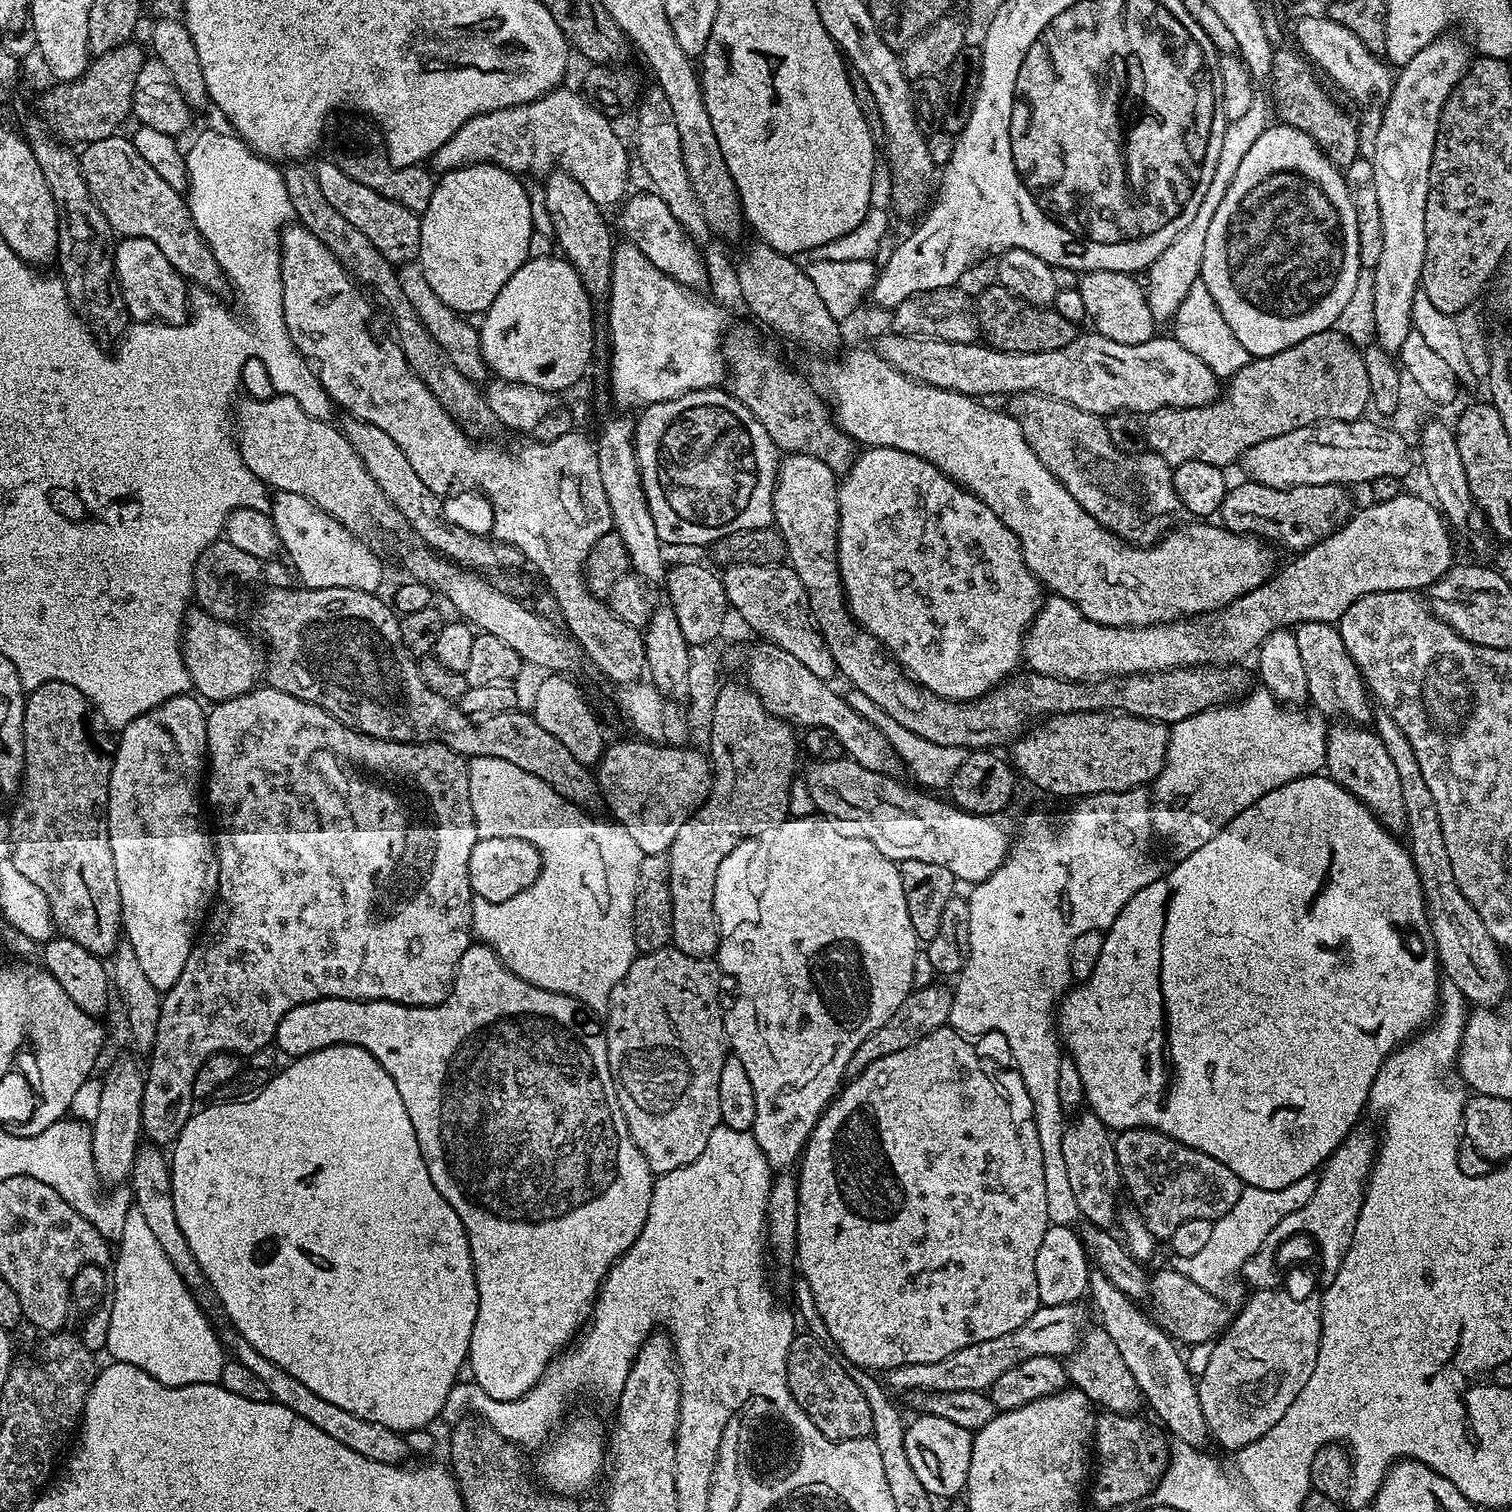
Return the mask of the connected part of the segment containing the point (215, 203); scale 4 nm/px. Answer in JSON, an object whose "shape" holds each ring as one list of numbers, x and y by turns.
{"shape":[[228,130,202,133,186,148,184,162,188,175,188,215,212,249,221,272,229,281,236,283,238,292,248,292,248,300,256,304,256,316,260,316,260,324,268,324,268,316,272,316,272,320,276,320,276,316,283,316,280,233,293,219,294,213,281,169,273,161,257,156,239,136]]}

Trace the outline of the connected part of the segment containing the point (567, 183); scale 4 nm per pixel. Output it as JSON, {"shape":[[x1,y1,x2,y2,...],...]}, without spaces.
{"shape":[[549,171,546,179,548,181,544,184,544,208,548,211,549,218,552,219,550,232,562,253,563,259,567,260,575,268,576,273,580,275,580,281,584,283,584,289,588,291,589,296,593,298,607,297,612,291,614,239,612,240,612,232,608,229,603,214,600,213,603,212,601,205,596,204,594,198,590,198,590,194,586,194,586,190,582,190,582,186,578,186,578,182,574,178,570,178,565,172]]}

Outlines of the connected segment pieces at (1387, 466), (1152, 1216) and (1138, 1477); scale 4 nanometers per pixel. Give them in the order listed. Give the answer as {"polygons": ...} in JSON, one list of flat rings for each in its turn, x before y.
{"polygons":[[[1368,418,1359,420,1322,420,1318,424,1302,426,1302,430,1290,430,1290,434,1278,434,1278,438,1266,438,1258,446,1250,446,1242,457,1242,465,1248,471,1249,481,1271,488,1293,488,1294,486,1318,486,1319,484,1367,485,1382,475,1407,477,1408,444,1396,432,1384,433]],[[1125,1128,1115,1133,1112,1141,1116,1155,1116,1169,1120,1171,1123,1191,1128,1191,1132,1199,1131,1206,1135,1214,1153,1236,1156,1242,1171,1241,1174,1230,1182,1226,1182,1222,1191,1220,1221,1220,1238,1202,1246,1185,1222,1162,1210,1158,1210,1154,1202,1154,1154,1128]],[[1107,1410,1096,1416,1094,1456,1097,1461,1100,1459,1100,1469,1097,1472,1095,1469,1094,1479,1090,1484,1090,1500,1100,1508,1120,1508,1123,1504,1132,1504,1135,1500,1142,1499,1143,1496,1145,1499,1168,1469,1169,1437,1155,1423,1147,1424,1140,1418,1136,1414,1119,1416,1117,1412]]]}

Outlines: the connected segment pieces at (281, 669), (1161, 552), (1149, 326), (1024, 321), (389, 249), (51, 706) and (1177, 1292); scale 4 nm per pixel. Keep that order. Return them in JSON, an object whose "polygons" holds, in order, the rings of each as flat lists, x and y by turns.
{"polygons":[[[295,586,296,588,272,588,260,600,260,605,256,608,256,613,252,616,252,624,256,627,258,635,264,639,263,647,266,649,266,667,263,669,262,676,266,681,267,687,277,688,286,694,294,694,294,698,302,698,302,702,310,702,322,710,326,710,338,722,342,722,347,728,354,728,357,732,373,736,379,740,389,740,390,742,402,742,403,744,431,744,439,741,445,744,450,750,454,750,458,755,471,758,473,756,489,756,490,758,502,758,506,762,514,762,518,770,526,770,526,774,534,774,546,782,562,798,566,798,571,804,589,806,588,804,597,803,598,792,596,779,590,771,589,765,578,762,554,734,549,734,547,730,542,730,538,722,527,711,513,710,511,712,464,712,460,709,459,703,442,698,442,694,434,694,426,682,422,682,419,663,414,659,412,653,406,650,402,642,400,633,400,616,394,611,391,603,387,599,379,600,381,597,374,592,366,590,354,590,353,588,306,588]],[[856,346,851,350,845,351,848,353,841,358,840,364,830,365,828,373,824,376,824,384,828,387,828,392,826,391,827,399,833,405,836,403,840,407,838,423,842,431,847,436,852,437,859,445,873,448,893,448,894,450,902,450,906,454,914,454,923,460,928,460,934,466,938,466,938,470,945,472,955,484,961,484,967,492,973,492,982,502,986,502,986,506,990,506,990,510,994,510,994,514,998,514,998,518,1002,518,1002,522,1018,538,1026,566,1036,575,1041,585,1049,593,1066,598,1074,606,1078,606,1078,610,1082,610,1082,614,1086,618,1111,628,1145,628,1151,624,1167,624,1173,620,1196,618,1201,614,1211,614,1223,608,1225,604,1230,604,1240,596,1244,596,1247,592,1253,592,1255,588,1260,587,1265,580,1273,575,1274,567,1272,568,1271,552,1273,549,1267,543,1261,542,1255,536,1237,536,1236,533,1228,531,1223,526,1217,526,1215,523,1212,525,1212,522,1188,522,1192,524,1186,525,1185,528,1177,527,1175,530,1169,531,1151,546,1133,546,1121,540,1119,536,1113,536,1093,516,1086,514,1086,510,1082,510,1082,506,1068,492,1066,486,1057,480,1051,468,1040,461,1038,454,1034,454,1034,450,1029,446,1022,434,1022,428,1016,421,1015,416,1011,414,1003,416,1002,413,995,412,992,408,987,408,984,405,987,403,961,392,942,390,941,388,935,388,929,384,912,380,906,374,899,372,894,366,890,366,890,362,886,362,871,347,862,347]],[[1085,272,1079,277,1078,289,1082,296,1082,304,1087,319,1093,320,1095,331,1100,335,1110,338,1114,342,1122,342,1123,344,1141,344,1152,339,1157,335,1158,322,1150,314,1150,306,1148,305,1148,294,1143,283,1140,284,1135,275,1127,272]],[[992,282,989,288,981,290,980,297,977,300,975,297,974,311,983,339,991,347,1000,348,1003,352,1062,350,1062,346,1070,346,1070,342,1074,342,1078,335,1078,324,1064,318,1054,307,1028,304,999,282]],[[331,159,320,160,314,164,314,175,326,202,330,202,330,206,334,206,334,210,338,210,342,218,358,226,358,230,362,230,362,234,366,234,366,238,370,238,370,242,378,246,380,253,393,266,411,264,419,257,420,218,417,213,406,210,406,206,370,190,370,186,362,186,362,182,354,182,354,178,346,178,346,174,342,174,342,170,338,170,338,166]],[[51,680,42,686,31,689,27,693,24,701,24,771,18,789,20,801,16,804,16,809,12,812,12,852,10,858,14,866,42,894,46,894,46,902,50,902,50,914,52,921,56,923,56,930,59,935,66,937,68,940,78,942,90,954,101,958,111,957,116,948,116,944,122,939,122,925,120,923,120,895,118,894,118,874,114,874,114,854,110,854,110,838,108,837,108,787,110,786,110,774,112,773,113,757,108,756,102,749,96,748,96,744,88,735,92,732,92,724,88,721,88,715,93,715,94,709,88,703,88,699,70,682,58,682]],[[1168,1266,1161,1272,1153,1271,1150,1276,1151,1315,1156,1324,1164,1329,1173,1340,1184,1346,1193,1344,1212,1344,1223,1336,1224,1329,1230,1323,1230,1311,1223,1304,1221,1297,1210,1290,1202,1290,1198,1282,1190,1282,1186,1274,1177,1272,1175,1267]]]}

